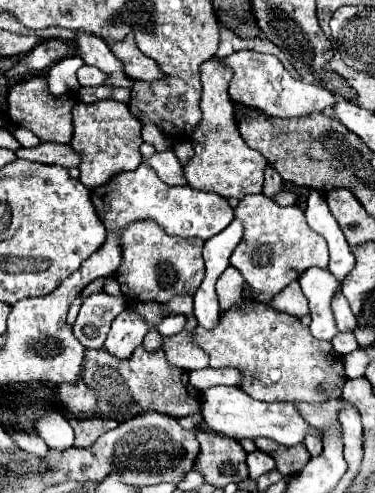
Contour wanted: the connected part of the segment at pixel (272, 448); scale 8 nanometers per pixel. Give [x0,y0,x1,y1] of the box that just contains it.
[255,438,311,476]

